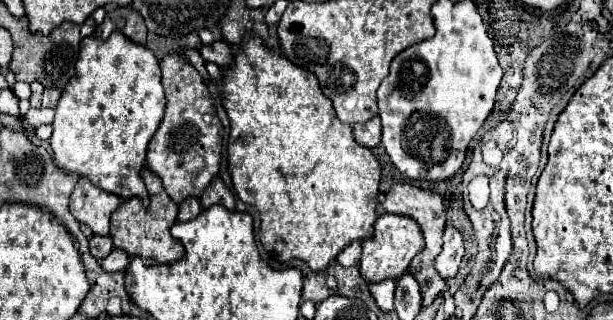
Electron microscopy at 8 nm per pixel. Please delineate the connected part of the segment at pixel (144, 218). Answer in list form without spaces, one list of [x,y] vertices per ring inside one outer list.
[[[147,167],[141,169],[141,179],[147,187],[149,193],[149,205],[145,207],[141,199],[125,199],[121,203],[121,207],[113,213],[111,217],[111,239],[113,245],[121,251],[125,251],[129,257],[139,255],[143,259],[145,265],[157,265],[157,263],[171,263],[177,261],[185,255],[183,251],[183,243],[177,241],[171,235],[171,227],[177,221],[177,203],[173,203],[173,199],[169,199],[169,195],[165,193],[161,179],[157,179],[157,175],[153,175],[153,171],[149,171]]]

